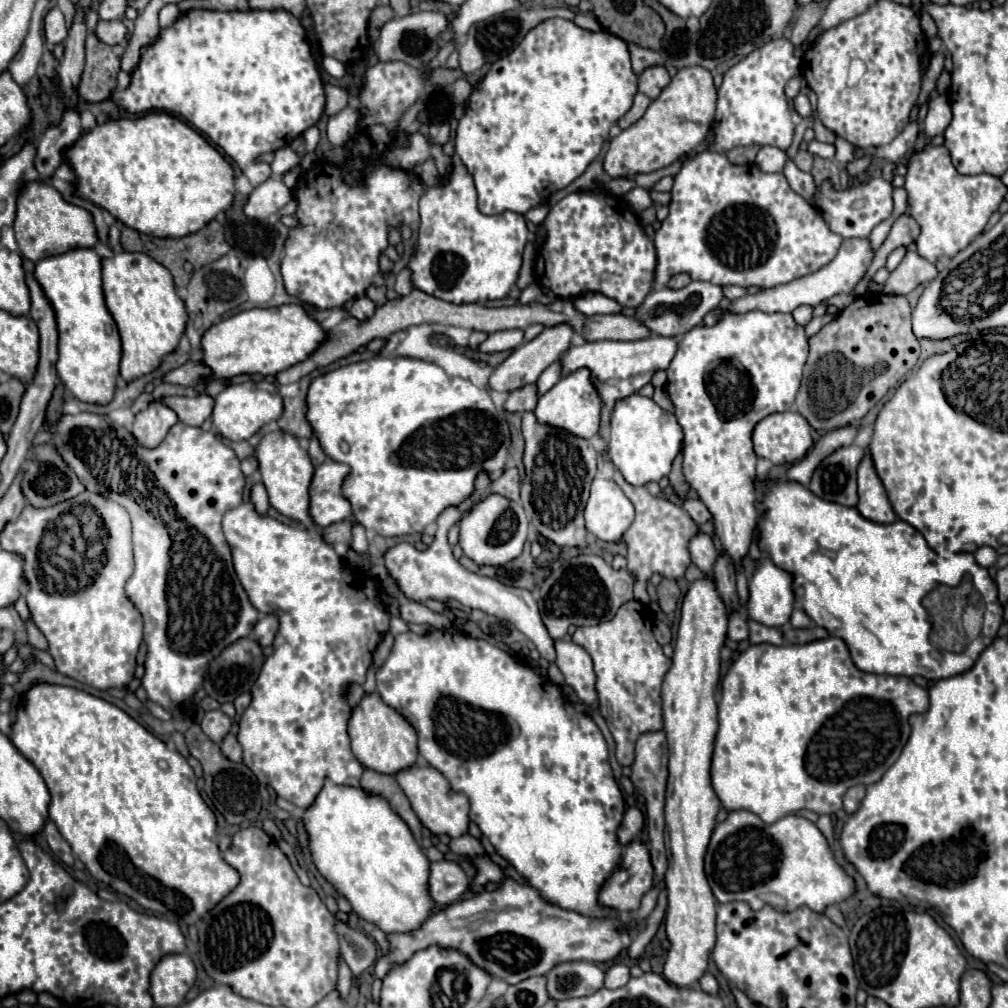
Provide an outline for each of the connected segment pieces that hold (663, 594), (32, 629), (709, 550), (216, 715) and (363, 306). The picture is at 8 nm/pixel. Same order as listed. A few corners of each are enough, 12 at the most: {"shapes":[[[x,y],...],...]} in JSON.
{"shapes":[[[662,579],[658,585],[660,607],[672,613],[680,597],[674,579]],[[34,623],[28,627],[28,643],[34,649],[46,651],[48,641]],[[696,533],[688,551],[696,567],[712,573],[716,547],[706,533]],[[218,709],[204,713],[200,727],[214,743],[230,733],[230,717]],[[358,297],[350,307],[350,315],[364,321],[372,317],[376,303]]]}

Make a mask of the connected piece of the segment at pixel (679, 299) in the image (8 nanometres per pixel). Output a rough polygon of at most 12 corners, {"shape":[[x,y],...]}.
{"shape":[[690,281],[646,295],[634,319],[652,335],[682,337],[724,299]]}

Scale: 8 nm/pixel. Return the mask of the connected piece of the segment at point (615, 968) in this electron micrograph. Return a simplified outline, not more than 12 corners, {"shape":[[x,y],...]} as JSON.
{"shape":[[612,965],[606,971],[606,987],[618,989],[630,979],[626,965]]}

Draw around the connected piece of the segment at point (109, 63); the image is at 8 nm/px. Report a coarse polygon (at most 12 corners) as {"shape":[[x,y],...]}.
{"shape":[[86,37],[78,99],[108,99],[116,89],[120,45]]}

